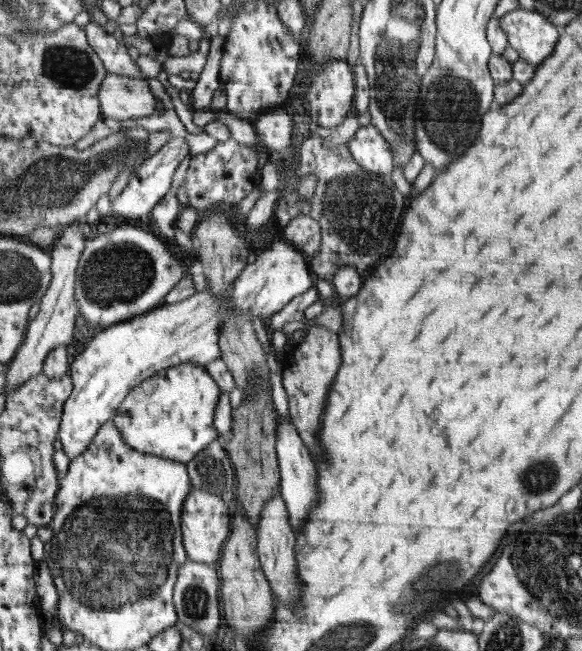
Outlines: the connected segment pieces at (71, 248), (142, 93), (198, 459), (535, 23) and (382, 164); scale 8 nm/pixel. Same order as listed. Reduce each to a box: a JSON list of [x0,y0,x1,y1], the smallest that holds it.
[[5,224,87,392],[99,73,158,120],[188,441,235,496],[499,6,558,67],[347,123,395,176]]

